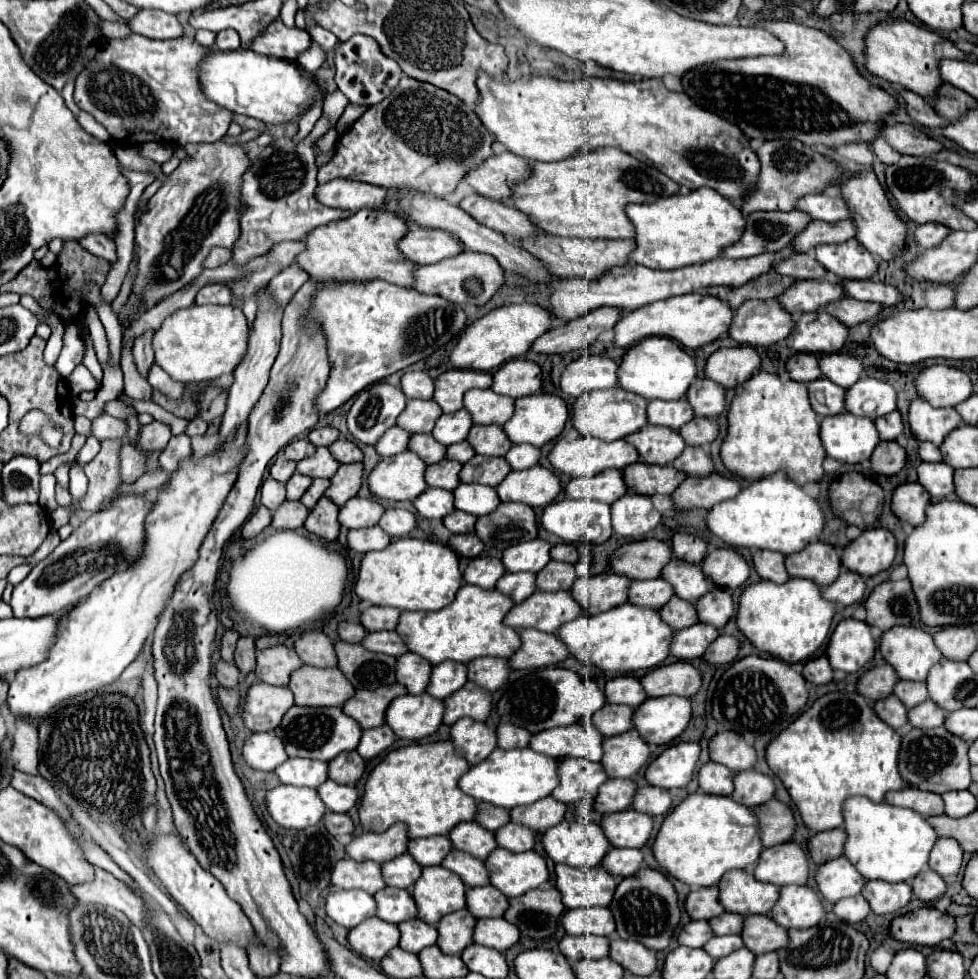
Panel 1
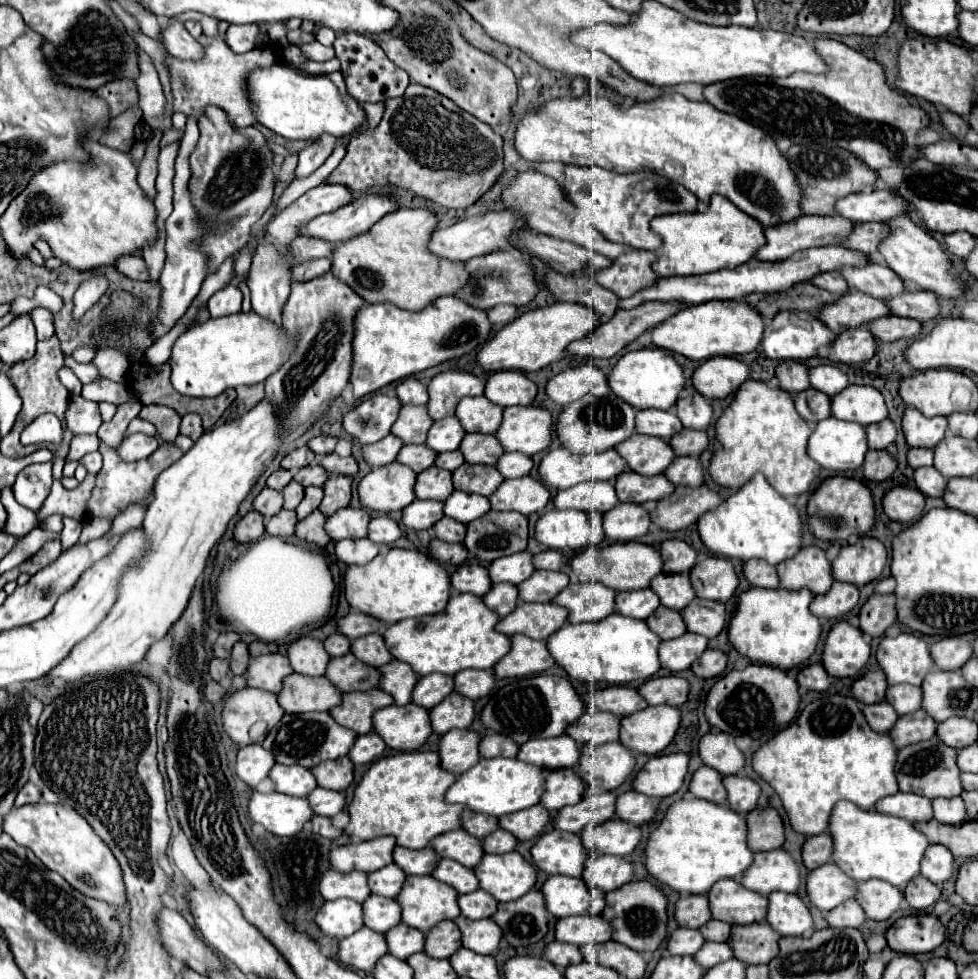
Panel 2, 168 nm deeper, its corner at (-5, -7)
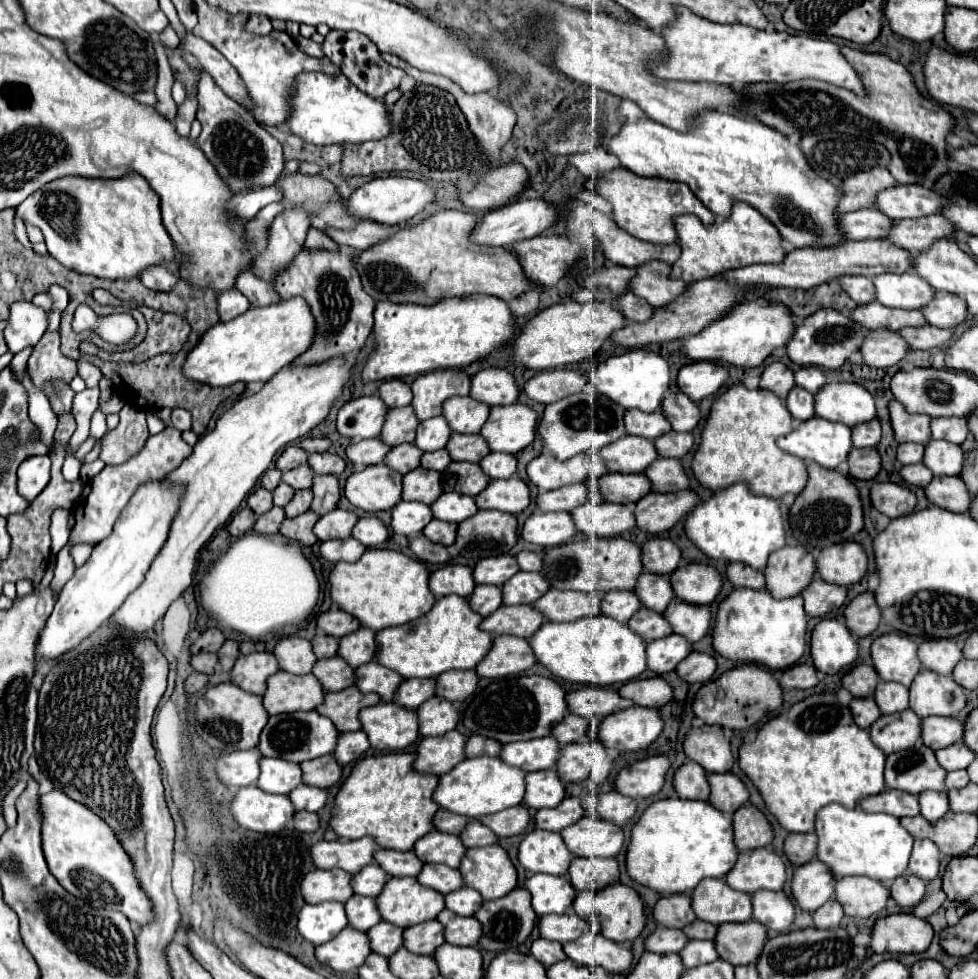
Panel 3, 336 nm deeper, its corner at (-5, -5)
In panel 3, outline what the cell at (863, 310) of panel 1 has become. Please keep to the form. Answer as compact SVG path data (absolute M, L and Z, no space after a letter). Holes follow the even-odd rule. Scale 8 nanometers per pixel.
M931 324L923 326L923 328L907 328L907 330L901 330L899 334L907 340L907 344L913 350L943 348L953 338L951 330L943 330L943 328L937 328L937 326L931 326Z

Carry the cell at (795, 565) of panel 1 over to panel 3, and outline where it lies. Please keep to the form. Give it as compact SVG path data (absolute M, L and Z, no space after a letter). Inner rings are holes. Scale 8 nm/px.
M783 546L769 554L763 574L771 596L797 596L815 576L815 558L803 546Z

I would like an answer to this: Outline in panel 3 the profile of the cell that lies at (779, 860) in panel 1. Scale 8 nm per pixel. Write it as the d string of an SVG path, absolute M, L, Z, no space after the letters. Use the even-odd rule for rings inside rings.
M771 846L739 852L725 882L745 894L753 894L755 890L781 890L785 884L785 864Z

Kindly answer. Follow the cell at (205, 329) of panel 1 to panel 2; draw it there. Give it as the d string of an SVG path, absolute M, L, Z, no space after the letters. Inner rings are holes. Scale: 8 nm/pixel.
M255 312L209 318L181 334L171 350L171 384L185 396L219 396L227 388L259 384L287 360L293 342L287 332L275 328Z

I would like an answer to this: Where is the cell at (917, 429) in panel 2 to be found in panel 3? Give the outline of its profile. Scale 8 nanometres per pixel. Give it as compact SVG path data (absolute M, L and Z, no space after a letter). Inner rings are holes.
M897 400L889 402L889 416L891 416L891 428L895 440L901 442L919 442L927 444L931 438L929 422L931 418L923 414L907 414L903 406L899 406Z

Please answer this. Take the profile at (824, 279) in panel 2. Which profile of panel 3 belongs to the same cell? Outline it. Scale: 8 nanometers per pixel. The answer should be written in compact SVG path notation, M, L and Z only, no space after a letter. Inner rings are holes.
M843 276L839 278L839 284L857 304L869 304L875 302L875 286L873 280L867 276Z

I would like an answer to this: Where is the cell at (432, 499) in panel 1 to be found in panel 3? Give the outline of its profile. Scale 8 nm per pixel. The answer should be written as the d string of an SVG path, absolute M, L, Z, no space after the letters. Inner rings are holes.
M401 500L391 510L391 528L395 534L403 534L403 536L419 534L431 520L433 520L431 508L421 502Z

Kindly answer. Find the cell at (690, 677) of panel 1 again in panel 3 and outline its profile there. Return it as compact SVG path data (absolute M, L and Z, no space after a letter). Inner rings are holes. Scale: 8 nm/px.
M659 676L649 680L631 680L619 688L623 698L629 698L637 706L661 708L673 698L673 688Z

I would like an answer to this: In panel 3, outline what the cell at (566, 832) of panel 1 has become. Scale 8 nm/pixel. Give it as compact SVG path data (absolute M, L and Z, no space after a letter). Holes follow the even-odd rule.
M531 830L523 836L519 844L517 860L527 872L545 872L553 876L563 876L567 872L567 862L573 854L563 846L557 832Z

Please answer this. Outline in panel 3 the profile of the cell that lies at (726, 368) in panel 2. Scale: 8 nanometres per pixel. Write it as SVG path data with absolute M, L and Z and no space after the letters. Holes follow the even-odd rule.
M691 362L685 364L677 374L677 386L683 390L693 402L699 402L711 394L715 394L725 382L729 374L717 362Z

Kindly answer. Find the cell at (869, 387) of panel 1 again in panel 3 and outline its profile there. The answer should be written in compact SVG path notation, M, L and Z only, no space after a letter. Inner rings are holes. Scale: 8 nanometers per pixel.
M827 382L815 394L815 414L829 422L855 426L877 416L873 396L853 382Z

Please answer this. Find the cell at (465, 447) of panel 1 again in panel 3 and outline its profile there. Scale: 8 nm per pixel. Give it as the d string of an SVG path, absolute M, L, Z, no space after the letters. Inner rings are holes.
M435 450L435 452L425 452L421 456L421 466L427 468L427 470L445 470L445 466L449 466L451 458L447 454L447 450Z

